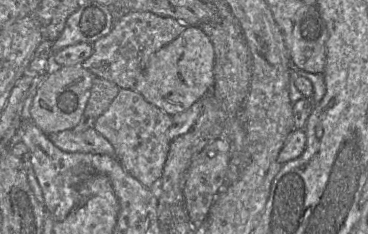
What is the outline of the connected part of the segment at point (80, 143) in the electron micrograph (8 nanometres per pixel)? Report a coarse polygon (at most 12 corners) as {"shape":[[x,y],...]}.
{"shape":[[95,128],[50,134],[66,152],[115,157],[112,144]]}

